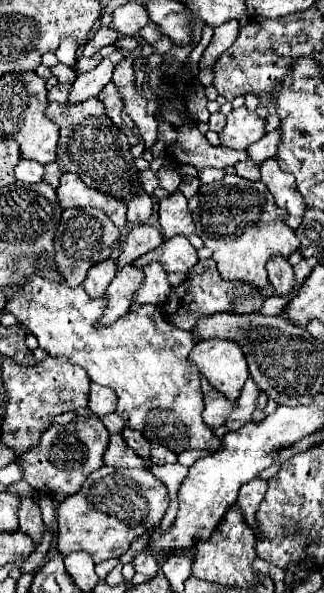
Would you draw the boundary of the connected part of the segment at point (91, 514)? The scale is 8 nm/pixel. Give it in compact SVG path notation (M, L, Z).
M105 465L87 477L79 493L65 497L65 501L59 505L57 509L57 551L61 555L69 555L73 551L85 551L93 557L95 563L107 561L111 557L121 557L137 537L141 537L143 533L159 525L167 507L169 507L167 487L159 479L155 479L149 469L113 469Z

